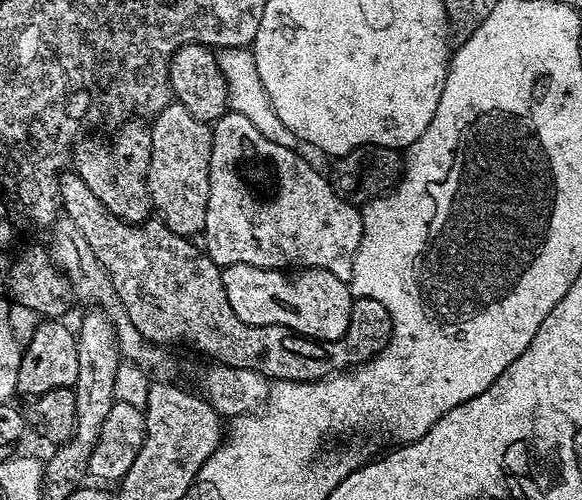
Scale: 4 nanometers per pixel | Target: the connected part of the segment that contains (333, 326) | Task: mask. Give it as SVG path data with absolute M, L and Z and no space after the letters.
M235 263L222 268L221 278L227 291L227 299L235 315L239 315L243 323L282 325L304 337L312 337L314 341L334 341L343 335L343 331L347 331L355 298L349 292L348 284L335 279L331 271L282 271Z

